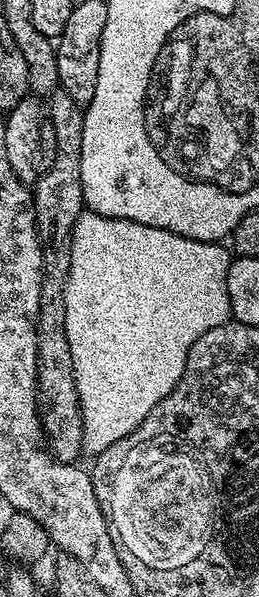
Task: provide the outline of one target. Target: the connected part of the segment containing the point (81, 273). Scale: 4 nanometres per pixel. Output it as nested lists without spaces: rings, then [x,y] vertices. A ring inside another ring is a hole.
[[[89,210],[83,211],[74,227],[72,266],[68,274],[64,302],[66,303],[66,333],[68,346],[72,350],[76,390],[80,394],[80,406],[84,418],[84,449],[87,453],[97,454],[108,450],[108,446],[120,442],[120,438],[135,432],[144,422],[144,418],[148,418],[151,410],[172,391],[176,382],[180,382],[180,374],[184,374],[184,366],[188,362],[188,354],[194,343],[204,334],[208,334],[208,330],[216,330],[216,326],[225,324],[231,319],[226,279],[232,256],[222,247],[223,245],[218,242],[184,238],[180,234],[172,234],[156,226],[144,226],[140,222],[101,216]]]

